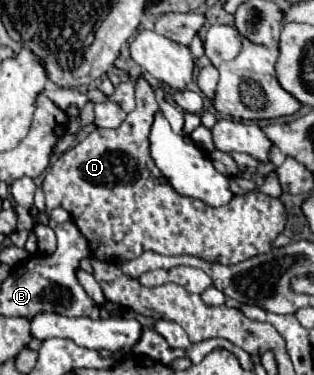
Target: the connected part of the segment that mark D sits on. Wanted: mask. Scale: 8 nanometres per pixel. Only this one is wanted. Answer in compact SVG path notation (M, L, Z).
M140 77L136 83L136 109L128 113L124 123L116 129L96 127L84 141L66 151L48 169L42 183L42 191L46 195L46 211L50 213L58 205L66 209L80 233L86 237L92 257L108 263L130 261L144 251L156 251L160 255L194 255L212 263L236 265L254 255L268 253L272 249L270 243L284 231L284 205L278 199L260 193L260 189L254 189L246 195L236 195L228 205L222 207L210 207L192 197L180 197L180 193L176 193L172 185L164 181L164 175L160 173L160 169L156 169L148 151L148 135L156 111L158 101L154 97L154 91L150 83Z

